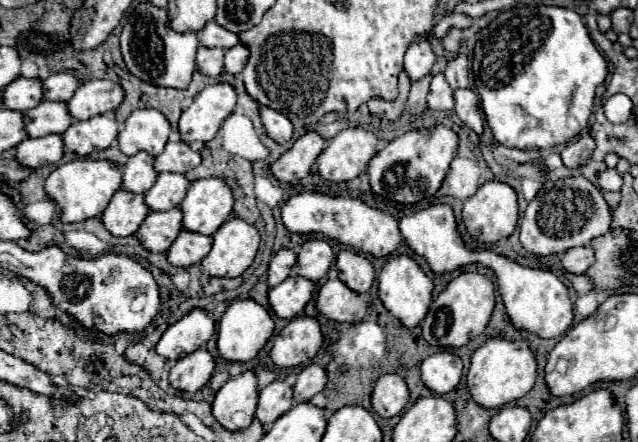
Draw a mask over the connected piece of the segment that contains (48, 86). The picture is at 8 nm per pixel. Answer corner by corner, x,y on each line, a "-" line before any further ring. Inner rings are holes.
58,72
58,74
48,76
42,82
42,88
44,88
44,100
68,102
72,98
74,90
78,88
78,80
68,72

